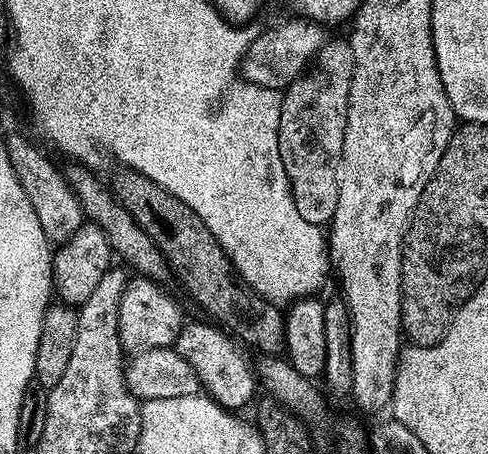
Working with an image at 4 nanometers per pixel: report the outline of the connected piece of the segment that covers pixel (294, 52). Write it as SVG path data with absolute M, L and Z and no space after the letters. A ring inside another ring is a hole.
M295 16L292 22L283 22L280 26L265 31L261 34L261 38L271 43L268 46L259 46L258 41L249 44L241 63L242 81L252 82L270 90L280 92L286 90L314 63L325 41L323 33L325 30L320 23L312 22L302 16Z

